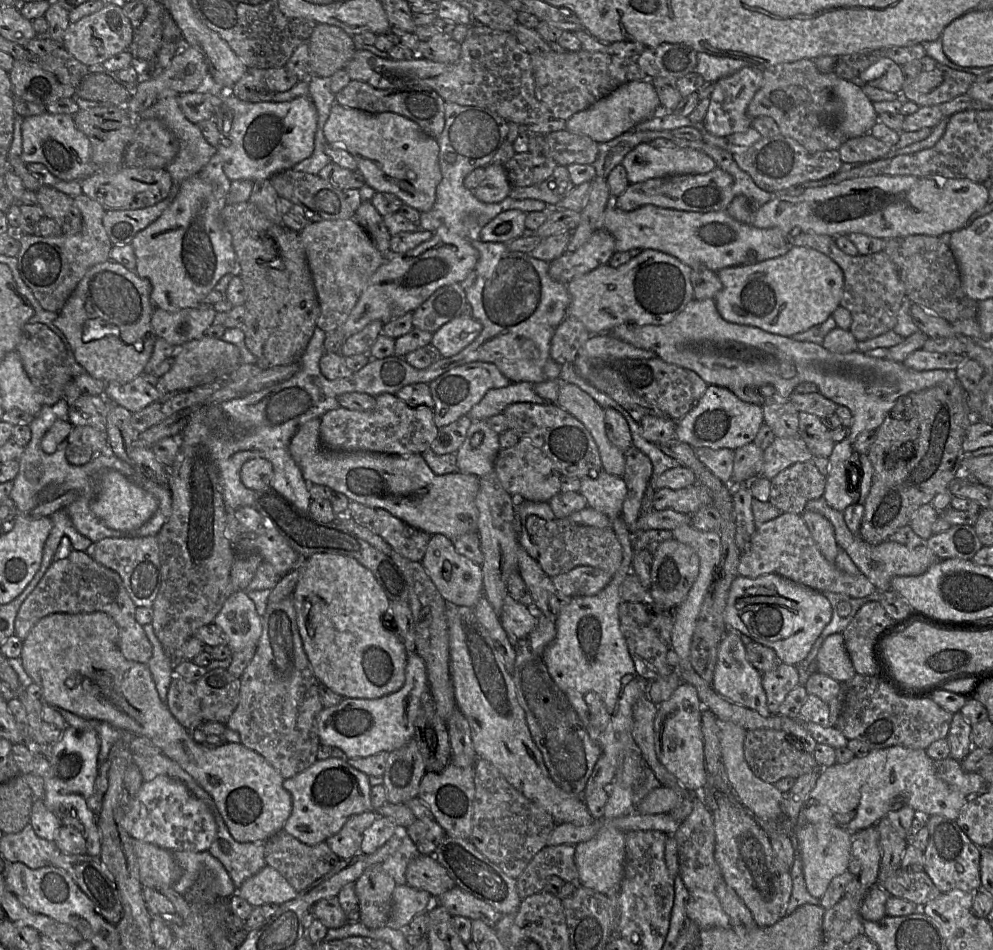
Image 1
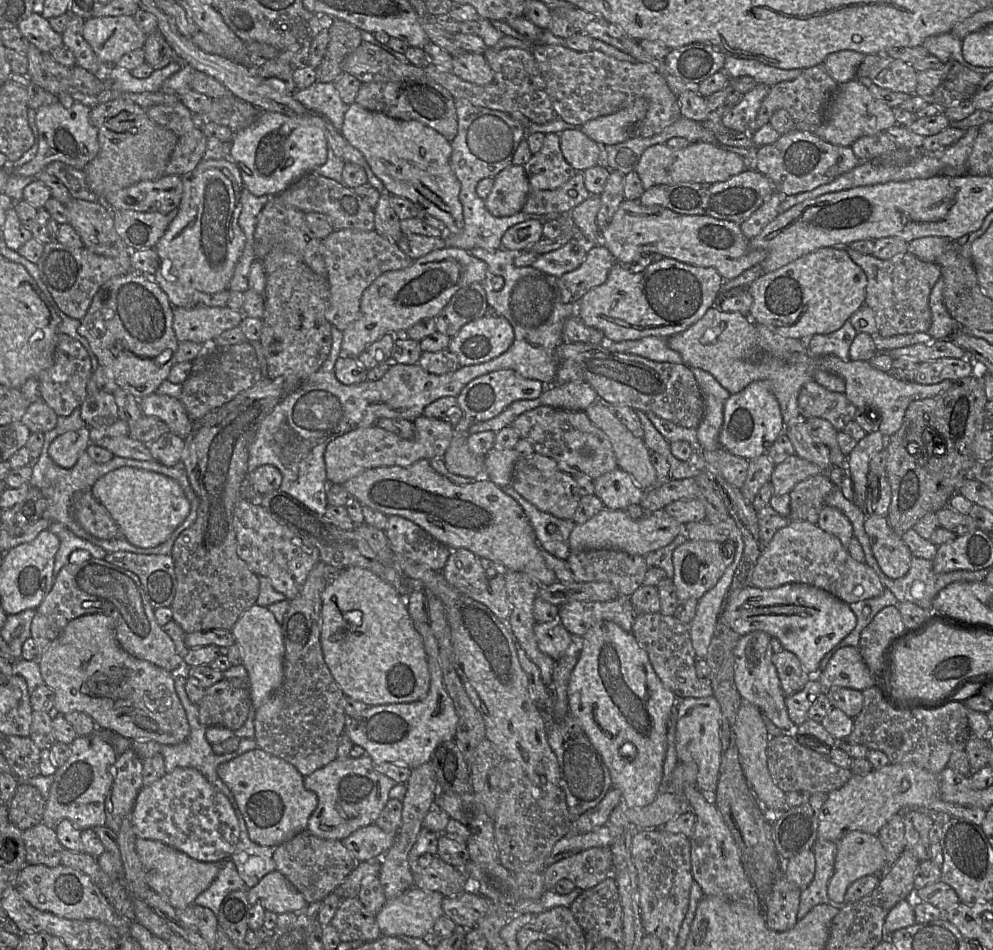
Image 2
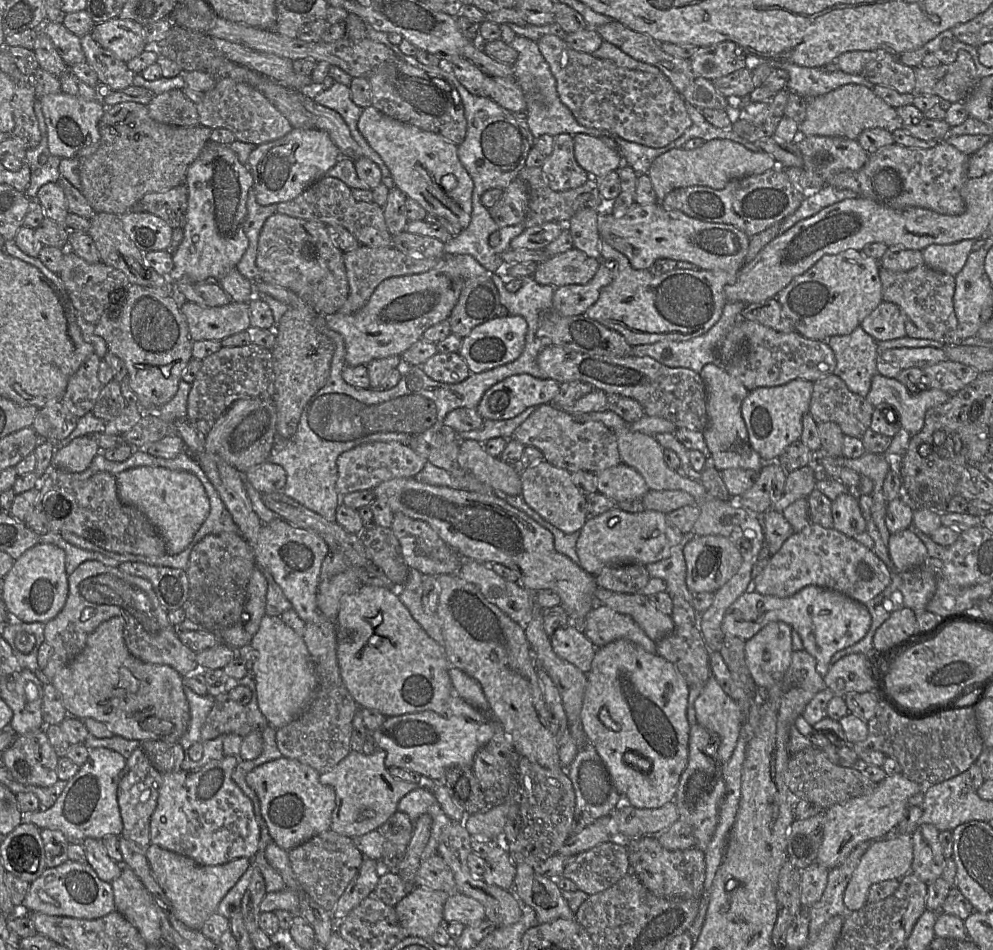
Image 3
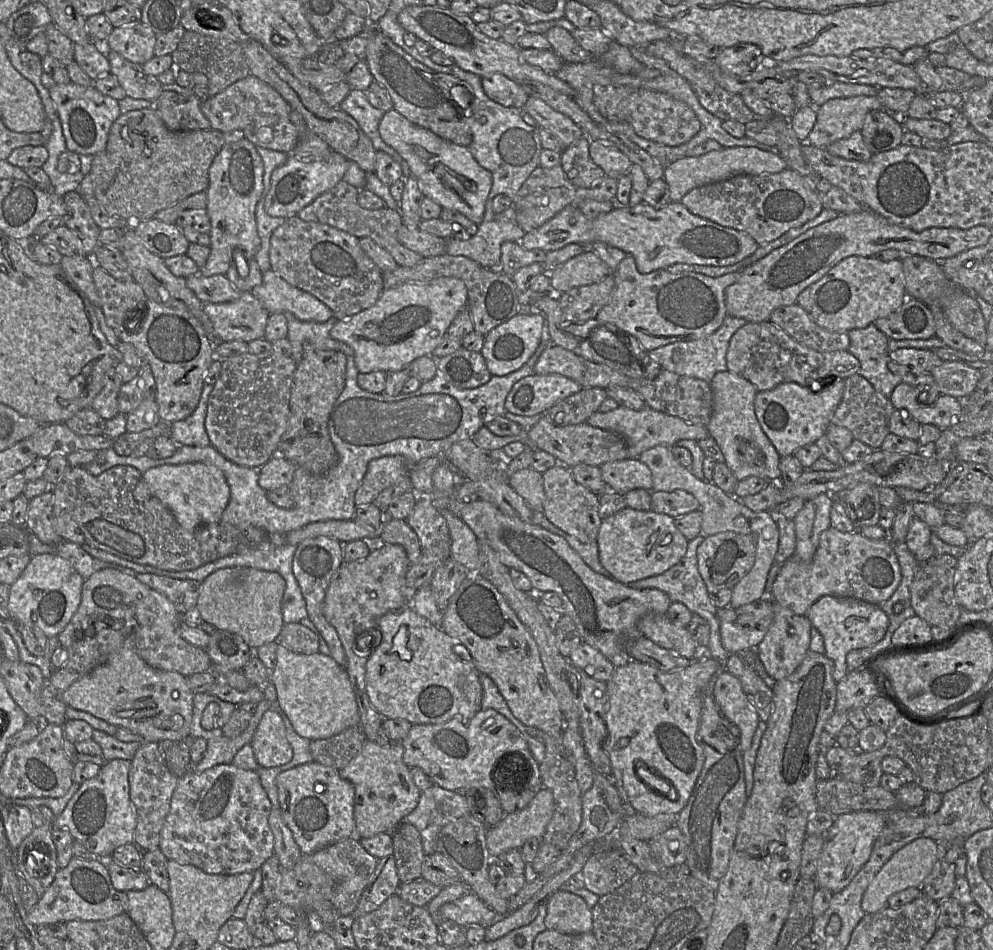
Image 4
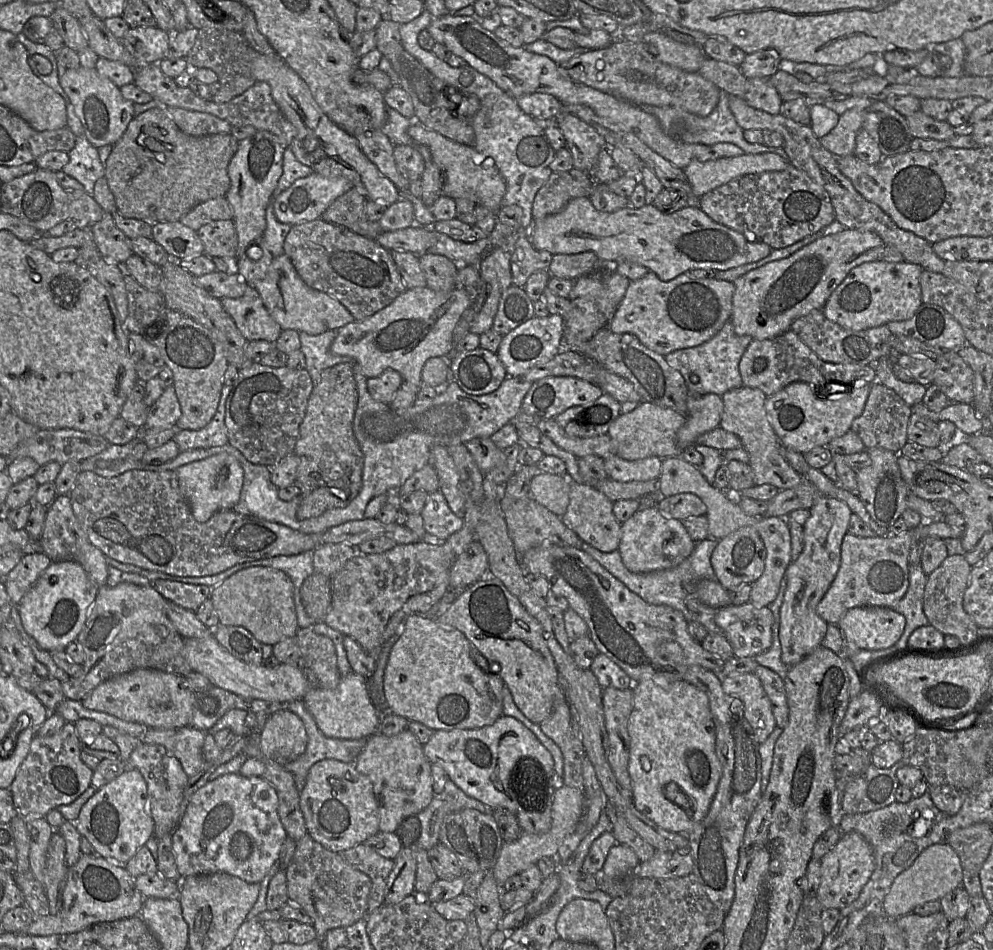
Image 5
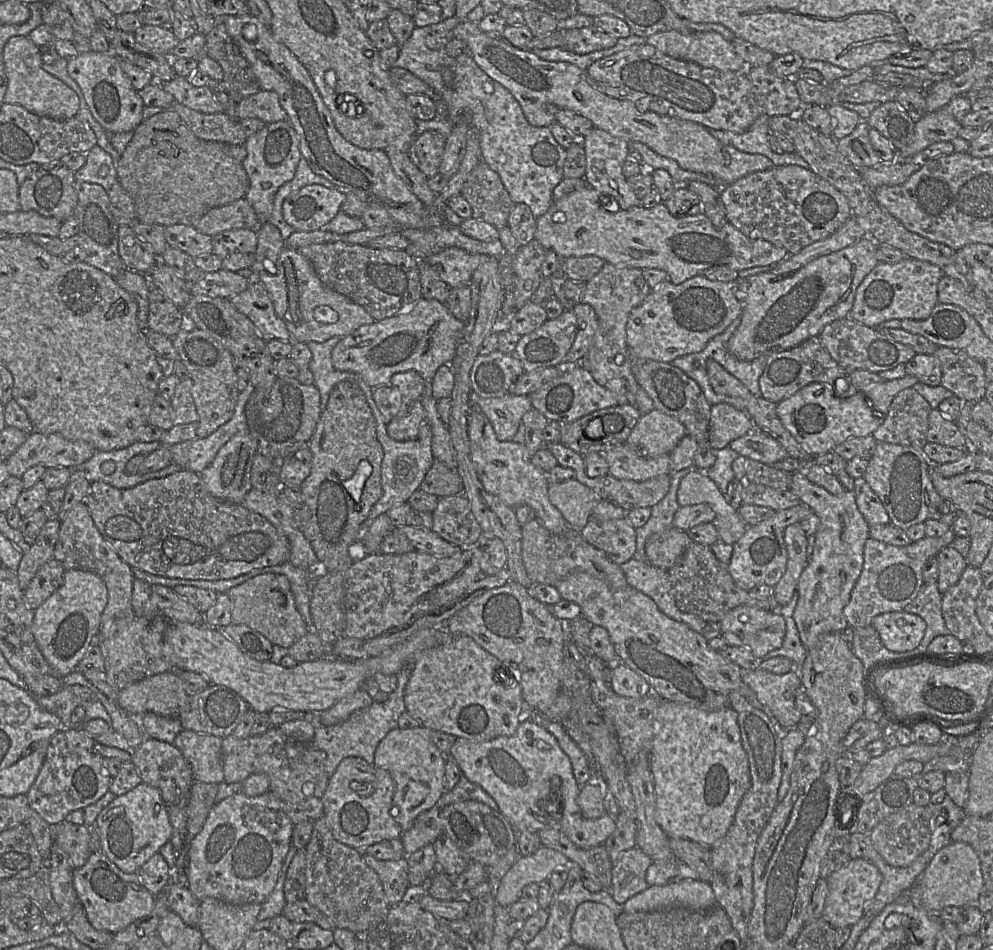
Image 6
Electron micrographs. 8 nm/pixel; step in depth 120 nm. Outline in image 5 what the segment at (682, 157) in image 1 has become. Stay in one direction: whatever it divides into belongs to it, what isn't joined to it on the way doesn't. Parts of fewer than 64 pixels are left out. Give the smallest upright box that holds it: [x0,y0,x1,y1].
[683,152,789,205]

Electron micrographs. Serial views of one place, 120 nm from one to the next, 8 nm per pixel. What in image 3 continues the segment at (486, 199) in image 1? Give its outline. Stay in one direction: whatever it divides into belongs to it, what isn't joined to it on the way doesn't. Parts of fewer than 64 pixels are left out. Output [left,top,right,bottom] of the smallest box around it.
[488,177,528,226]

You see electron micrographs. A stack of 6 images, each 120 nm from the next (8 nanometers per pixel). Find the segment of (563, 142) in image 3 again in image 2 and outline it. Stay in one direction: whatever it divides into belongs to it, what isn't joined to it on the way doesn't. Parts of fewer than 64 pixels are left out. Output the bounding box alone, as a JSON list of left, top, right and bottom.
[523,133,578,191]

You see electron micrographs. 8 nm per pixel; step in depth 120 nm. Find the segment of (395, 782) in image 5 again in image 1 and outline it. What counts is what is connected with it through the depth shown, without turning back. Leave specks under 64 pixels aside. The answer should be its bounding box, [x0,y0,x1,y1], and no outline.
[283,757,373,845]

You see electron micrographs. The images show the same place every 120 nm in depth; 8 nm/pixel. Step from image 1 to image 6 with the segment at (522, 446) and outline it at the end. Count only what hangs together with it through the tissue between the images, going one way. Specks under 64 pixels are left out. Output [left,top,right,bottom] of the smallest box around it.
[579,515,636,566]

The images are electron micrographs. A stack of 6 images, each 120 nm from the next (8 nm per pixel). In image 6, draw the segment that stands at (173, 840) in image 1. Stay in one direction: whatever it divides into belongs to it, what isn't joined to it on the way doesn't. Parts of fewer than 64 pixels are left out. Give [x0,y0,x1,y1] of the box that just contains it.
[186,790,294,904]

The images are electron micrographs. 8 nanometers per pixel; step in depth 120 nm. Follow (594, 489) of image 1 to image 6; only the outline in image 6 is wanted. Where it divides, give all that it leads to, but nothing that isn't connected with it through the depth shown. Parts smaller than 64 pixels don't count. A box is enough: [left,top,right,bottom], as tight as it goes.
[605,442,670,481]

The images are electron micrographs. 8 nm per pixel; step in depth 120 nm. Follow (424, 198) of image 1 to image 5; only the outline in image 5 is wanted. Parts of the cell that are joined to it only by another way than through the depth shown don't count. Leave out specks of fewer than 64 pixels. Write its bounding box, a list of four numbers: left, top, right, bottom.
[408,123,506,211]

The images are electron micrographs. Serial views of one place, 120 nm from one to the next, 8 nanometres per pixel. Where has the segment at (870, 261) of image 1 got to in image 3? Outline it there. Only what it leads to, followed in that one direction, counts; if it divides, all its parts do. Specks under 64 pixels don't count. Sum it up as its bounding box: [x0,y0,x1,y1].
[879,264,964,346]

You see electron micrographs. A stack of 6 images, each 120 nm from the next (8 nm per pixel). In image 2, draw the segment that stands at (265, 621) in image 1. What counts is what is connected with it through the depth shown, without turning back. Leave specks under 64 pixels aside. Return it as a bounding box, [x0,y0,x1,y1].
[254,561,348,777]

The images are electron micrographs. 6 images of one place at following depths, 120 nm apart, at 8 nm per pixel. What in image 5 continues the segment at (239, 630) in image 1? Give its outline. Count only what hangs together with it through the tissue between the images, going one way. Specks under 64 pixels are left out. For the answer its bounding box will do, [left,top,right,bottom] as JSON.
[301,671,379,739]

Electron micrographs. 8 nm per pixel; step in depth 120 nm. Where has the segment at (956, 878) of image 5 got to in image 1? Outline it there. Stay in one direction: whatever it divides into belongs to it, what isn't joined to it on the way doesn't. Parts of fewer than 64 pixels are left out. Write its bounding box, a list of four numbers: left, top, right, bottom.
[794,823,859,898]

